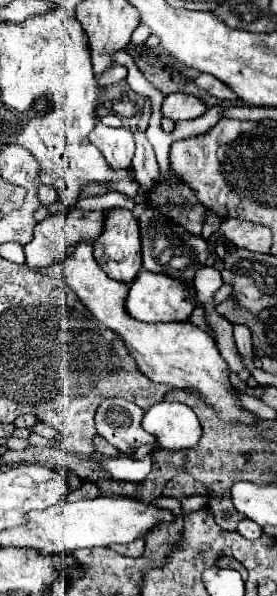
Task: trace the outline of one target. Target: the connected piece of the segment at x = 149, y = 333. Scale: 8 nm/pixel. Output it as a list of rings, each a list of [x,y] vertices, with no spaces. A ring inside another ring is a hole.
[[[94,241],[78,243],[74,253],[66,259],[66,273],[64,281],[68,287],[74,289],[78,299],[86,305],[86,309],[106,327],[110,327],[128,347],[130,357],[136,361],[138,369],[156,383],[168,383],[178,389],[198,389],[202,399],[210,403],[224,421],[238,421],[238,423],[254,423],[254,415],[244,411],[238,395],[232,391],[228,383],[228,365],[220,357],[216,343],[208,333],[192,325],[190,321],[170,321],[170,323],[142,323],[132,319],[124,309],[124,299],[128,285],[116,279],[110,279],[102,267],[96,263],[94,255]]]

